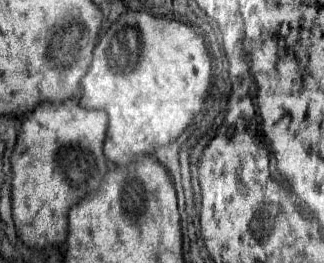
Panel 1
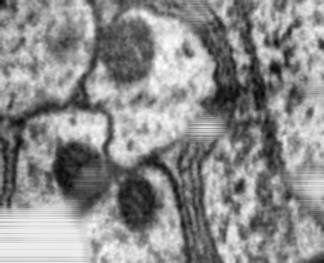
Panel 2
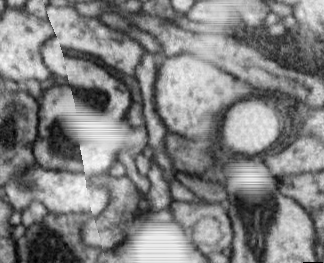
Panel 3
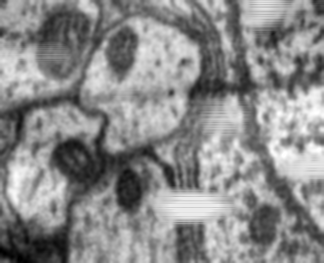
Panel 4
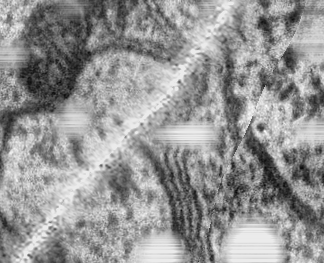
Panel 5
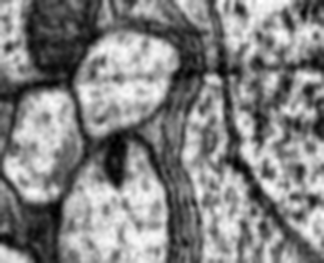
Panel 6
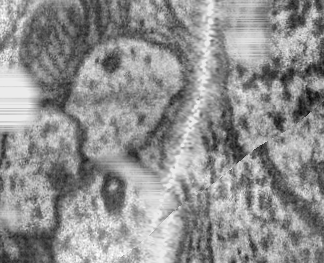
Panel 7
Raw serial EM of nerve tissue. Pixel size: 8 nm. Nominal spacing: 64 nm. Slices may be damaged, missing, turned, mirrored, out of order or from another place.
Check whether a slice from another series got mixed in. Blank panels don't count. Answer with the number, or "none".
3

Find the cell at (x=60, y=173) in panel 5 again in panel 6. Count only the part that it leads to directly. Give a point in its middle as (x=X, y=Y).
(x=46, y=145)

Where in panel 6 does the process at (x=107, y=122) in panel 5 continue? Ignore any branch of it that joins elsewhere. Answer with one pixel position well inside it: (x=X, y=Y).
(x=126, y=76)

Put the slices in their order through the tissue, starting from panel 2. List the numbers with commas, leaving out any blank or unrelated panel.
2, 1, 4, 7, 5, 6

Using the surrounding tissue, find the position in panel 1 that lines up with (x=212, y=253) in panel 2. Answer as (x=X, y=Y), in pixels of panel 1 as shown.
(x=212, y=253)

